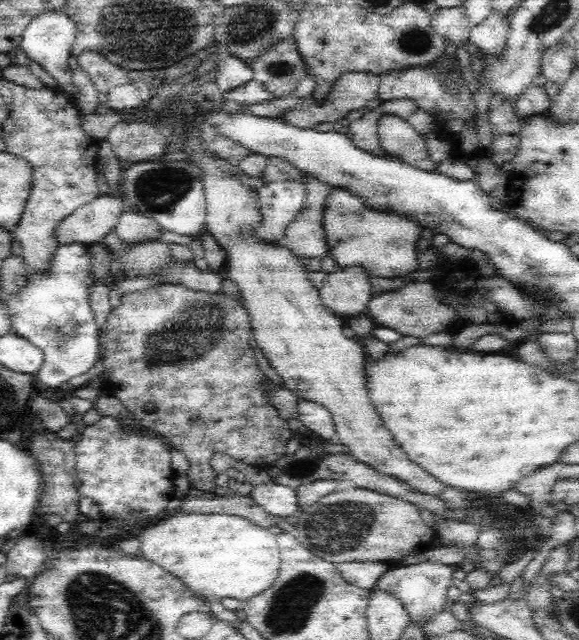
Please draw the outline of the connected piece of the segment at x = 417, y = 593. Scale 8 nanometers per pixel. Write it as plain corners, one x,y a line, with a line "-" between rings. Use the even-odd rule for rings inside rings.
419,562
410,566
390,565
390,568
378,578
374,587
388,591
400,599
404,609
408,613
410,623
420,622
432,618
449,606
446,597
448,588
453,585
452,573
455,567
440,562

